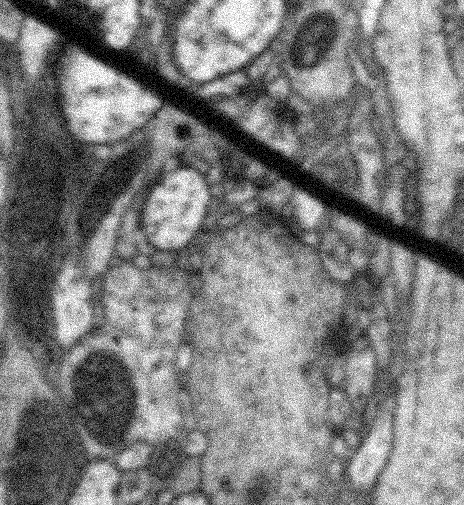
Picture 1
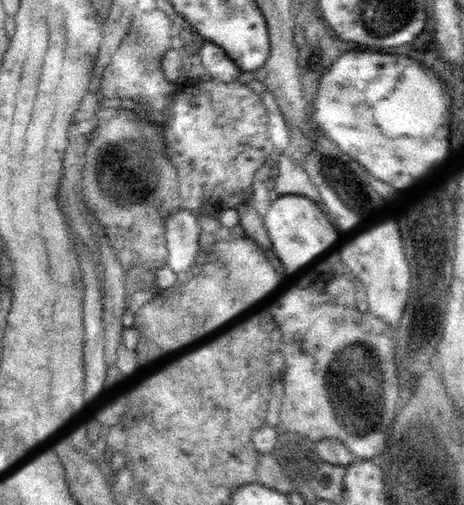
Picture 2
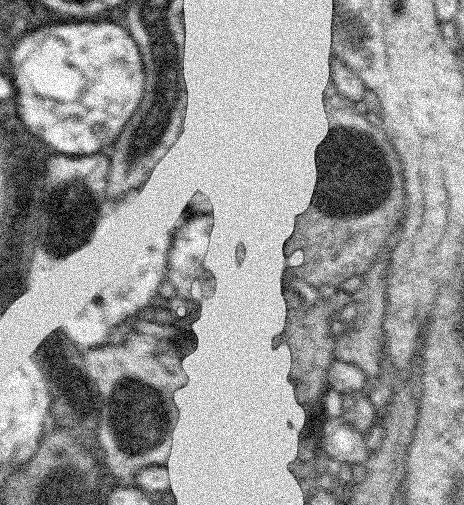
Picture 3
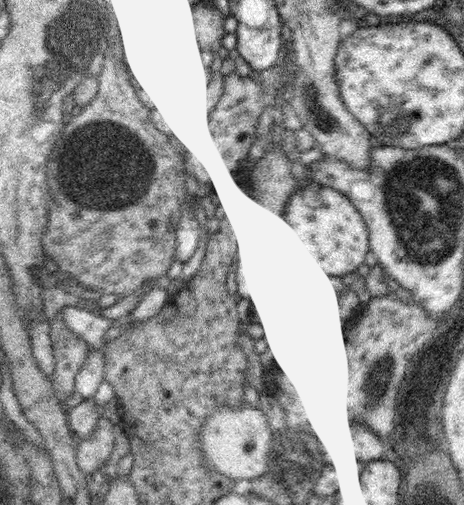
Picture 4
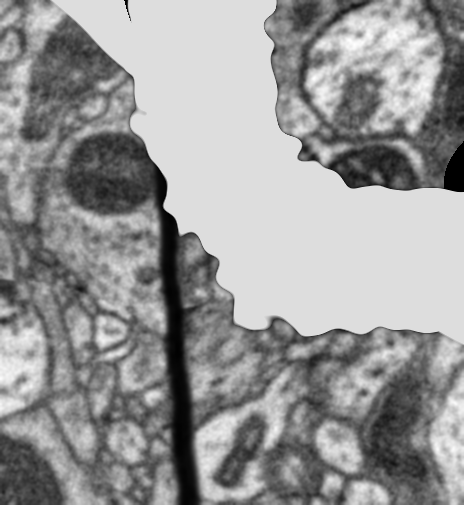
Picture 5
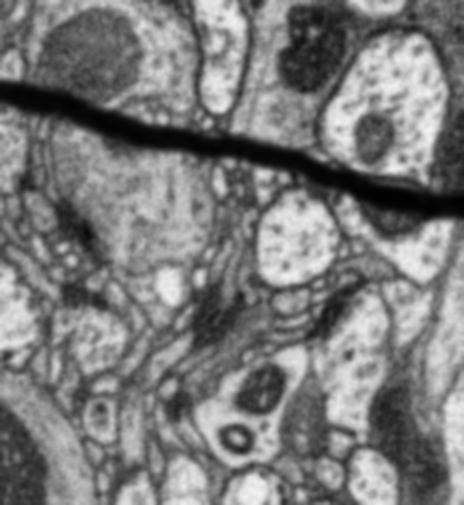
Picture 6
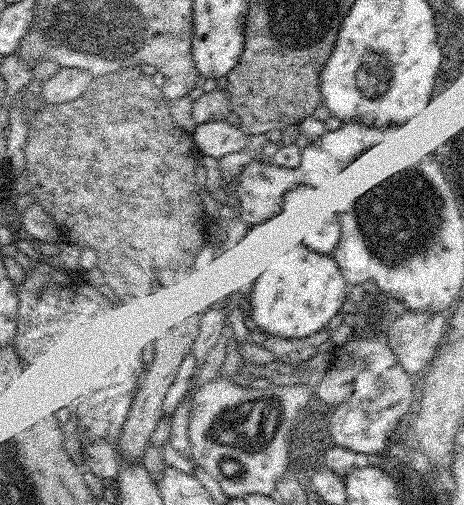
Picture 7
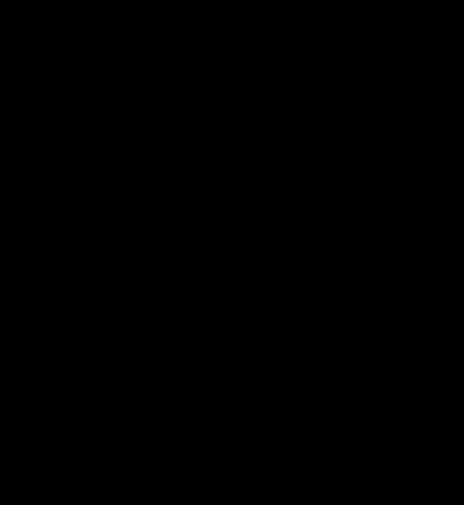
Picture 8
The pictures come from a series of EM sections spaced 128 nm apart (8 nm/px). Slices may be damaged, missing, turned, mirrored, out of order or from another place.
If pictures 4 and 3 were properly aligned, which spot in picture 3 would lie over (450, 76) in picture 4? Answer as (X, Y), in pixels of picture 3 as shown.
(28, 71)

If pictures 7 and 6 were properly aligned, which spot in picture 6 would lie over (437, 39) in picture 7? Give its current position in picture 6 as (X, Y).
(444, 79)

